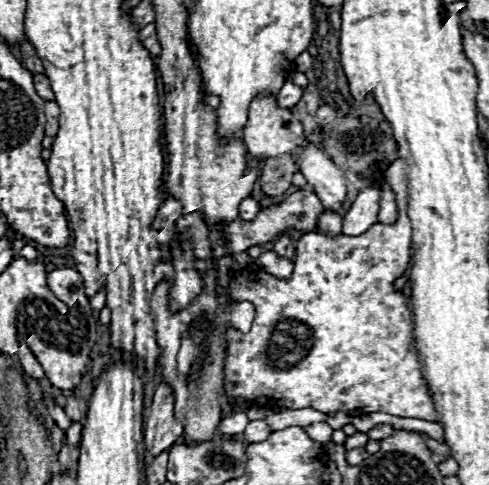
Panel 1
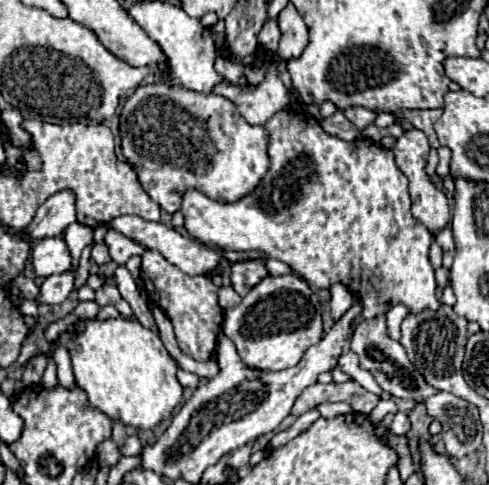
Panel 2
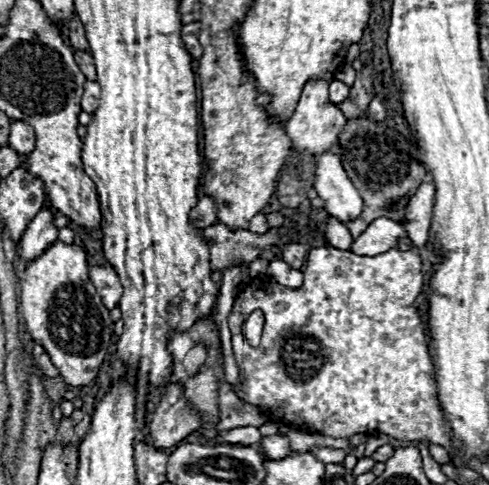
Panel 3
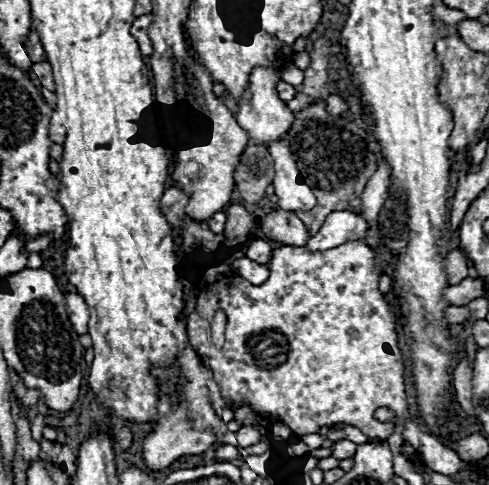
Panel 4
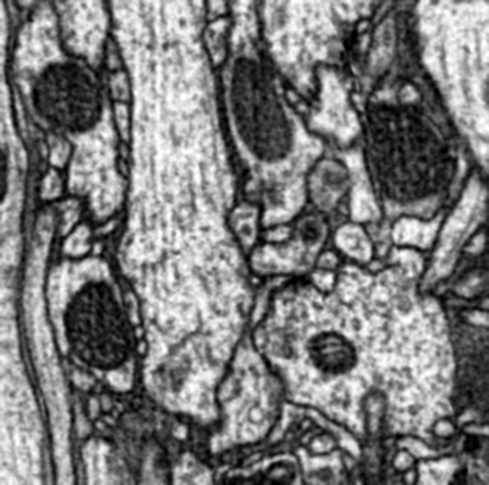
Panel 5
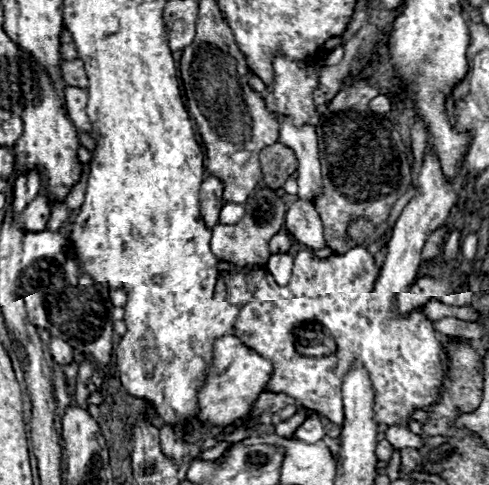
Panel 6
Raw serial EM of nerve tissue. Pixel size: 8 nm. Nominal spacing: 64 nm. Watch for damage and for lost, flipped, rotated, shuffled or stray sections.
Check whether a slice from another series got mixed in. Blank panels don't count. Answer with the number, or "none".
2

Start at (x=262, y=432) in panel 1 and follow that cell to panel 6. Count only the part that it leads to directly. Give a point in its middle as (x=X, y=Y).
(x=312, y=431)

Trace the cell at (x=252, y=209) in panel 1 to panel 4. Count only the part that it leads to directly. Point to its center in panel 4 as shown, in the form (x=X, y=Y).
(x=218, y=223)

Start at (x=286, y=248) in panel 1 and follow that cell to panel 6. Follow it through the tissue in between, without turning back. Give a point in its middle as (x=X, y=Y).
(x=280, y=242)

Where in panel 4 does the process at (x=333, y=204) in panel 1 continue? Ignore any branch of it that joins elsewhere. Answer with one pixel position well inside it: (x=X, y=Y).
(x=289, y=186)

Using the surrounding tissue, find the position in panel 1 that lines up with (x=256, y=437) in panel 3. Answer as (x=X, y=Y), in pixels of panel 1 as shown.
(x=242, y=421)

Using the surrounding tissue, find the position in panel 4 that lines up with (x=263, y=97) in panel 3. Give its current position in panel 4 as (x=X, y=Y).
(x=213, y=91)

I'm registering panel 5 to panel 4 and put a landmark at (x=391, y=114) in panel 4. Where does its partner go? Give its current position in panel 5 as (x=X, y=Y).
(x=461, y=108)

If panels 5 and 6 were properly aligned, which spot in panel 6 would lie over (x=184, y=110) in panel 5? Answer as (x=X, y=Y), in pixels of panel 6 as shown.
(x=144, y=90)

